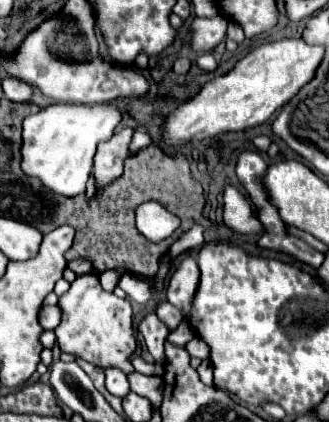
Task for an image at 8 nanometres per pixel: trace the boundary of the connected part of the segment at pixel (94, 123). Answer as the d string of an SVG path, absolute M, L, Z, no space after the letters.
M53 103L23 121L23 145L21 145L21 171L27 177L35 177L49 191L57 191L63 197L75 197L85 193L85 181L93 169L93 155L97 143L111 139L113 129L121 121L117 107L99 105L69 105Z

